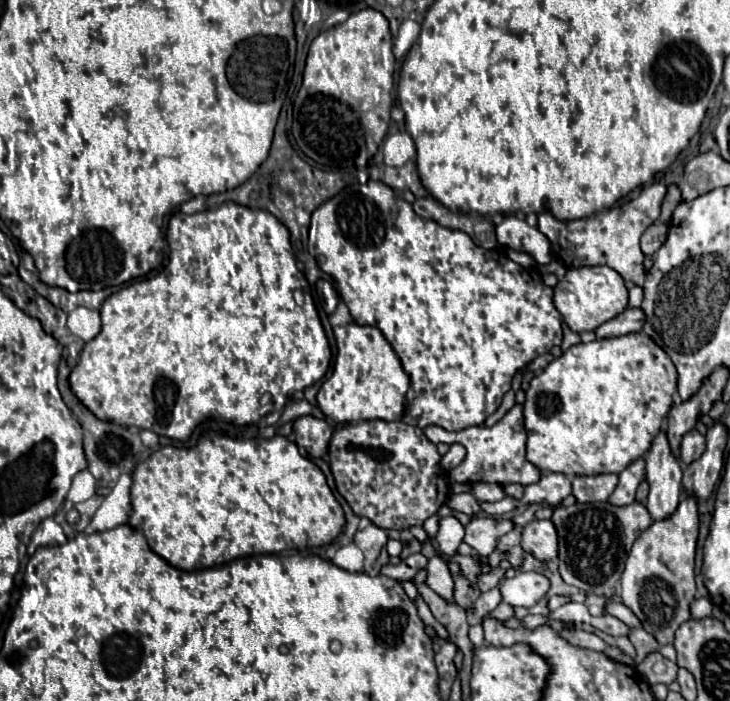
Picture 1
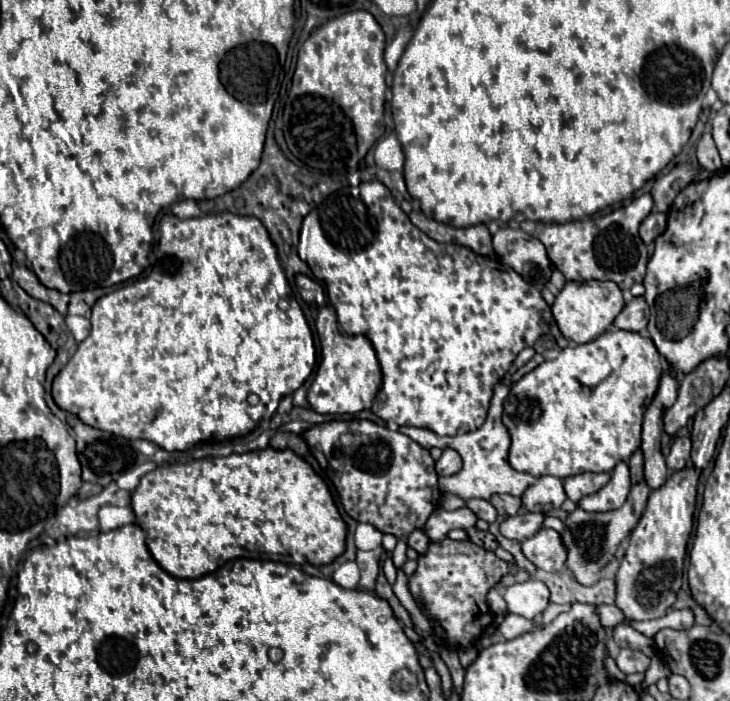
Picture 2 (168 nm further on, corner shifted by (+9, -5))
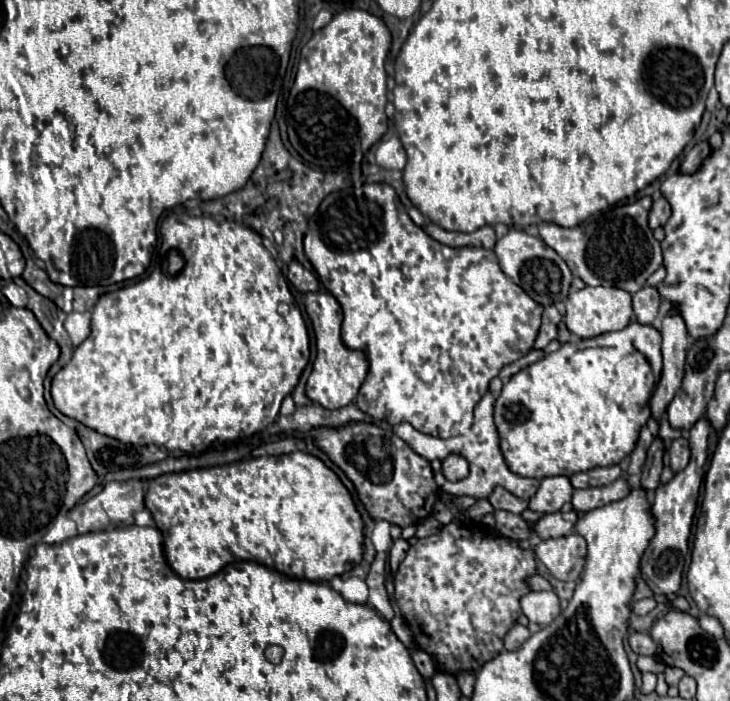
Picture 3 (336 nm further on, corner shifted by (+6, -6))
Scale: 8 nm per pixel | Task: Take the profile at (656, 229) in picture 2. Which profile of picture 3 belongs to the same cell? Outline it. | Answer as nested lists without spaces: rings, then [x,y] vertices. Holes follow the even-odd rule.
[[[665,197],[657,199],[651,207],[651,213],[649,213],[649,227],[651,229],[657,229],[657,227],[663,227],[667,223],[667,219],[671,217],[671,205]]]

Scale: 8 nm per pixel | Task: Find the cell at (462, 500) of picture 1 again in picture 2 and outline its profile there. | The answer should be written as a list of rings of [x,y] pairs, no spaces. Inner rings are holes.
[[[472,498],[472,500],[468,500],[468,502],[466,502],[466,506],[468,506],[470,510],[474,510],[474,514],[476,514],[478,518],[486,520],[486,522],[494,522],[494,520],[496,520],[496,516],[498,516],[496,508],[494,508],[488,500]]]

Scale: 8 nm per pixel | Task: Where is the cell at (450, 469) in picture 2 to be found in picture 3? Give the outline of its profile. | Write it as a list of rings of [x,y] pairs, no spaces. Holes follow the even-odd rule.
[[[451,453],[449,457],[443,459],[443,475],[447,477],[447,481],[459,481],[469,473],[469,463],[465,457]]]

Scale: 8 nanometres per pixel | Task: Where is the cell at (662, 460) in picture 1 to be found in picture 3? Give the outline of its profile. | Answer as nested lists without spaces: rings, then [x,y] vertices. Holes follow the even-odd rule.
[[[669,309],[663,319],[663,373],[657,383],[657,389],[651,397],[651,417],[661,419],[667,411],[667,405],[673,401],[675,393],[681,389],[683,383],[683,369],[685,369],[685,353],[689,345],[687,329],[683,319],[675,309]]]

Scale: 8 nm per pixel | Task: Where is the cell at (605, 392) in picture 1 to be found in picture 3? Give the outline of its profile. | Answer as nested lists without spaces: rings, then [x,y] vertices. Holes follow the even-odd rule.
[[[629,329],[565,343],[559,351],[545,355],[545,359],[531,367],[525,367],[503,385],[503,391],[495,401],[495,425],[499,429],[505,463],[513,473],[535,479],[551,475],[571,477],[579,471],[617,465],[623,457],[631,455],[641,427],[651,417],[649,397],[653,389],[655,377],[651,365],[633,347]]]

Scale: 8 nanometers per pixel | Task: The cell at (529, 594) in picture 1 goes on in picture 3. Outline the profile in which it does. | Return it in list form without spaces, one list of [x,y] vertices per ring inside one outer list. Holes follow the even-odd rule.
[[[529,591],[521,597],[521,611],[529,621],[545,627],[559,615],[559,597],[553,591]]]

